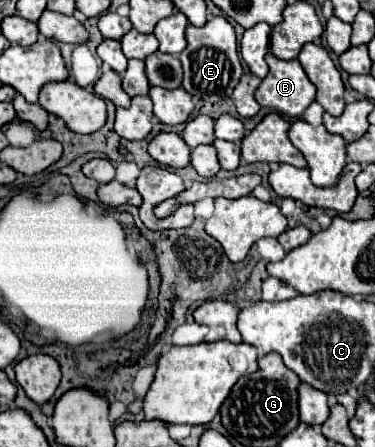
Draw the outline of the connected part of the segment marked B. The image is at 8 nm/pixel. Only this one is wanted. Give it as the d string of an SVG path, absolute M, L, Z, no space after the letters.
M268 53L266 63L270 67L270 73L256 89L256 101L262 107L270 107L282 115L300 117L314 101L316 87L310 83L296 59L284 61Z

